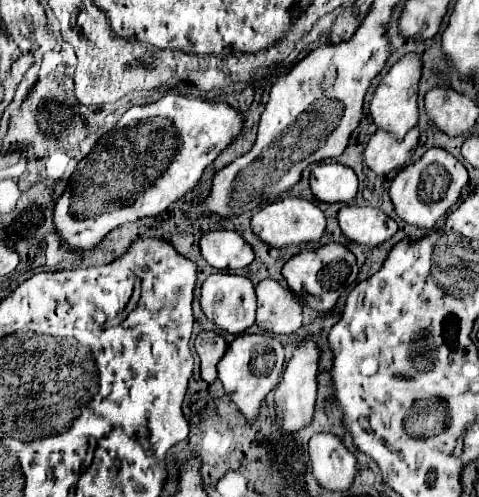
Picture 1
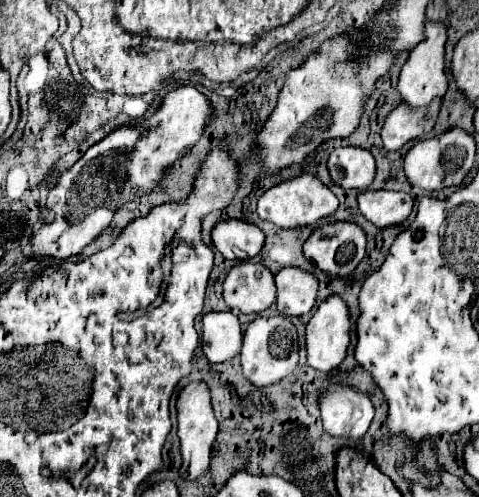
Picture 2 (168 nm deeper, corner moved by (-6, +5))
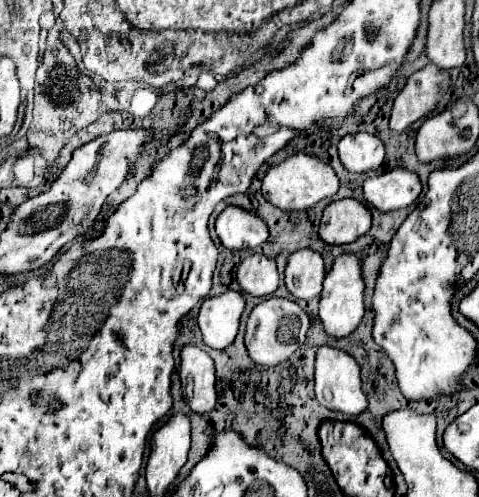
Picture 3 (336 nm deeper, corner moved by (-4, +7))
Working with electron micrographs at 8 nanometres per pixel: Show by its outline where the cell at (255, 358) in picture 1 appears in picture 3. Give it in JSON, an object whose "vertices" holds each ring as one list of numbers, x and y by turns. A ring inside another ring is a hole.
{"vertices":[[272,296,272,298,260,302,250,312,248,328,246,328,246,336,244,336,250,358,262,366,276,366,276,364,288,360,290,354,294,354,304,344,310,322,312,320,310,320,308,312,292,298]]}

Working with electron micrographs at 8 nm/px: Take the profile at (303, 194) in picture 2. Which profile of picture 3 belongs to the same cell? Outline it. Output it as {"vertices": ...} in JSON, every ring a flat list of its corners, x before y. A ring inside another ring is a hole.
{"vertices":[[294,154,286,160,282,160,280,164,272,166,264,180,262,180,262,194,278,208,282,210,306,210,312,208,316,202,324,200,324,198,334,198,334,194,338,192,338,176,334,172,334,168,318,158,318,156,310,156,310,154]]}

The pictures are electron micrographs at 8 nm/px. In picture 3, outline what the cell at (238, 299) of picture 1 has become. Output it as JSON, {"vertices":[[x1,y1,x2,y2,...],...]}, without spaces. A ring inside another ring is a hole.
{"vertices":[[266,254,248,256,238,268,238,282,246,294,252,296,274,294,280,284,274,258,268,258]]}

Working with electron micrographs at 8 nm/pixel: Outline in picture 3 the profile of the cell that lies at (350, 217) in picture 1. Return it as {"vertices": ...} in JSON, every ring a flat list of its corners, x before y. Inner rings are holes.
{"vertices":[[392,168,378,172,364,182,366,202,382,212,410,206,422,192,422,184,416,172,406,168]]}

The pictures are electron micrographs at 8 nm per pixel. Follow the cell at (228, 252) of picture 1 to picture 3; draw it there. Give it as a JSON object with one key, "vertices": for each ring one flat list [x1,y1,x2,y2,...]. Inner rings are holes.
{"vertices":[[226,206,226,210,216,218,216,234,226,248,240,250,264,244,270,232,258,214,240,206]]}

